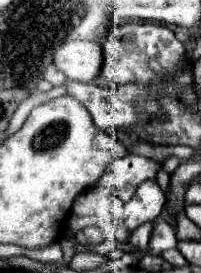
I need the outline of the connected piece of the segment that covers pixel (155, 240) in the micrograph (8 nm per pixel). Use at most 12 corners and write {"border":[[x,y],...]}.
{"border":[[156,220],[148,254],[158,256],[175,248],[174,228]]}

